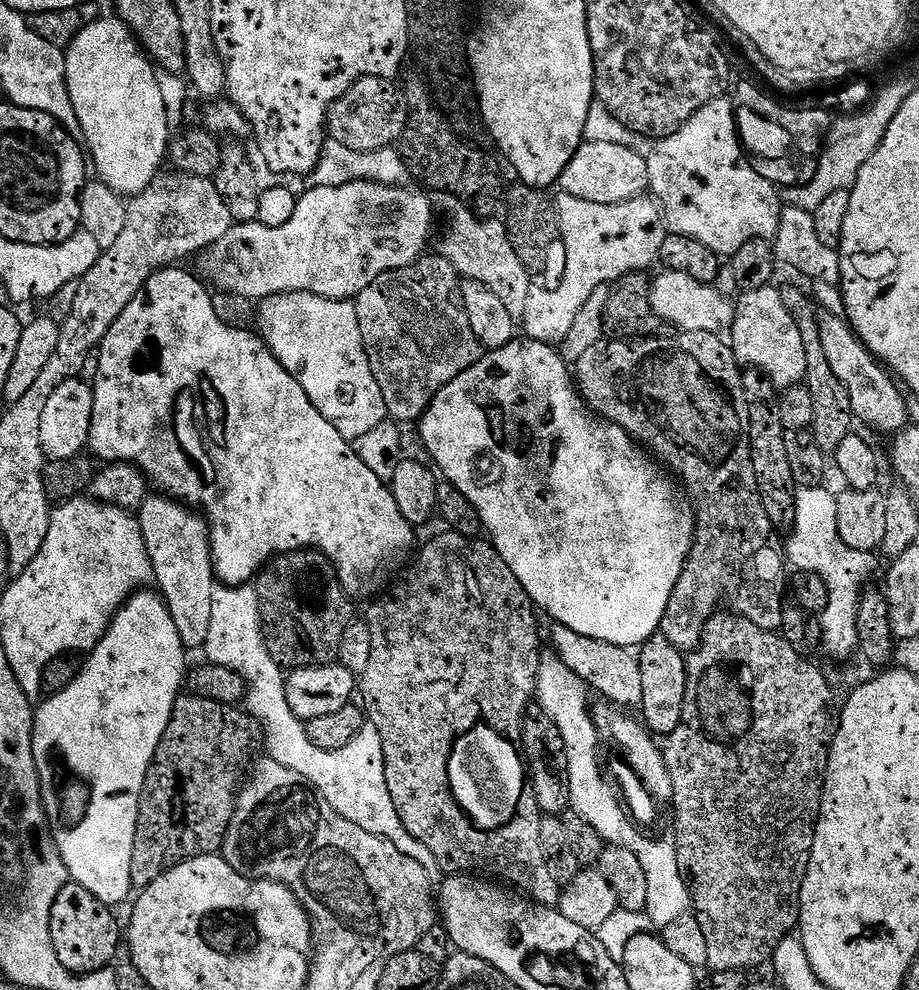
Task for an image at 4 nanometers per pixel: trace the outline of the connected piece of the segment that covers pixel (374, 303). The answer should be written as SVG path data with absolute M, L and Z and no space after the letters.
M430 252L421 256L415 264L386 271L376 277L375 285L378 286L391 280L400 280L400 292L374 290L372 300L362 300L360 295L354 298L358 307L359 325L366 356L368 356L372 374L382 390L389 419L413 423L419 421L438 390L444 388L470 366L477 365L486 354L486 349L478 341L478 336L470 326L470 318L465 310L461 291L462 279L457 267L449 259L437 252Z

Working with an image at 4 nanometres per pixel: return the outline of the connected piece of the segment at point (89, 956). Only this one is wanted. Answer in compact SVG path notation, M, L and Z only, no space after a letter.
M69 882L58 894L58 898L52 907L50 926L52 927L52 941L56 947L56 953L62 962L62 966L66 966L66 970L77 974L107 969L111 965L108 963L116 956L116 947L122 944L122 924L120 928L115 914L106 905L98 905L89 916L84 912L75 912L68 905L94 903L96 896L92 892L95 891L89 885Z

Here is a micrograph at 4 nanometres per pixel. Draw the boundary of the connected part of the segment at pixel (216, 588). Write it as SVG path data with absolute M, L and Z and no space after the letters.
M160 494L147 497L139 508L138 519L146 550L150 554L154 580L157 585L160 583L159 591L164 603L171 610L178 630L186 637L187 643L203 645L210 631L212 616L216 616L212 600L220 600L220 596L228 596L233 591L217 579L213 570L207 519L191 507Z

